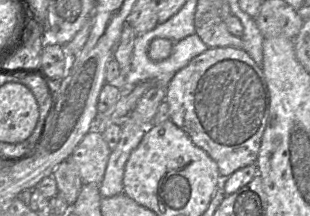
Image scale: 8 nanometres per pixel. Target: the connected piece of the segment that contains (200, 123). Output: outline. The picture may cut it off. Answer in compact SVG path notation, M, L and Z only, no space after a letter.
M208 48L203 53L194 57L185 67L180 69L169 82L166 89L165 101L169 105L169 116L172 122L182 129L196 146L203 149L216 162L220 173L220 179L227 179L236 170L250 164L256 164L261 139L268 120L268 91L261 66L257 65L243 48Z

